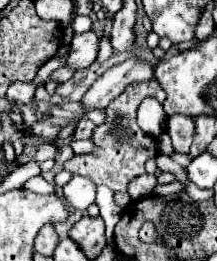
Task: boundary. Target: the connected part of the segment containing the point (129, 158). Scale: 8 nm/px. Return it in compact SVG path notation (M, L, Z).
M155 79L147 83L137 83L137 87L127 87L115 101L107 105L107 123L95 127L93 141L99 145L97 153L89 155L73 155L63 163L63 169L71 175L81 175L91 179L95 185L107 185L113 191L125 191L127 183L145 173L145 161L157 155L157 141L149 135L143 135L137 125L137 109L145 97L155 97L157 101L165 101L165 91L159 87Z

